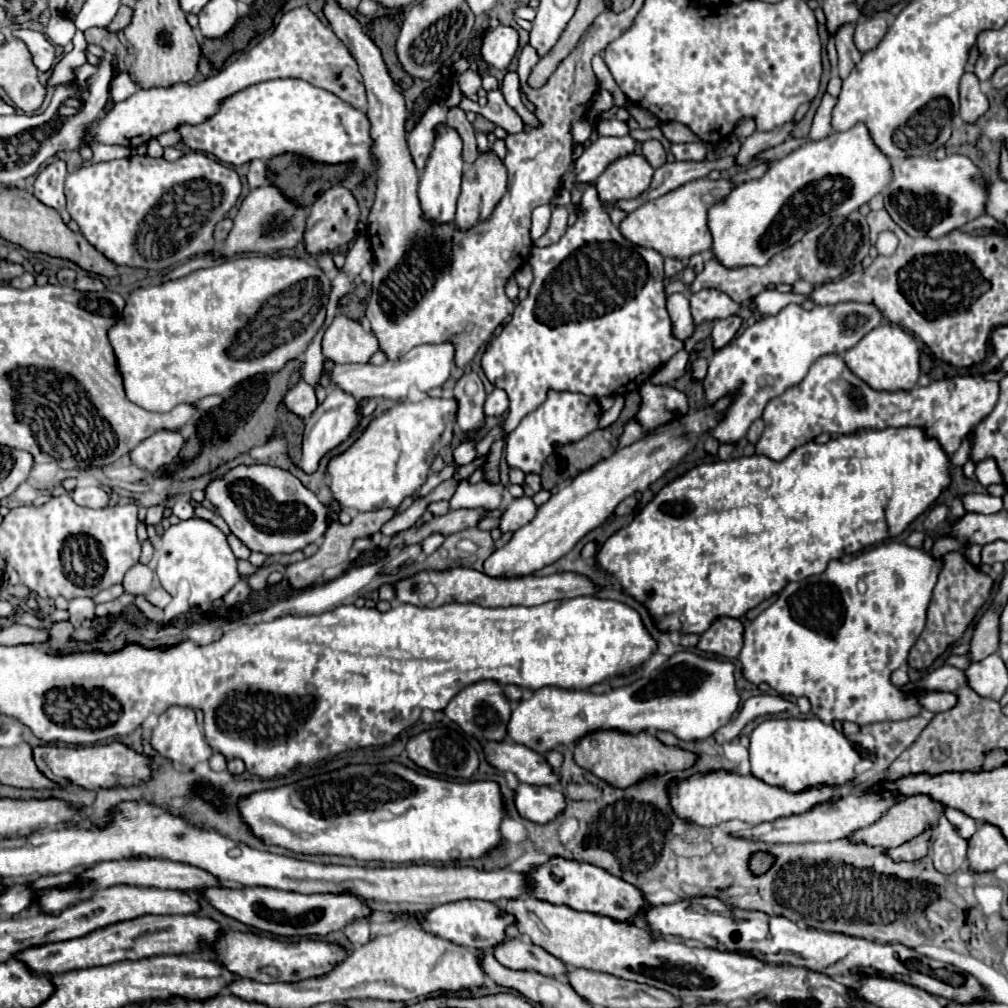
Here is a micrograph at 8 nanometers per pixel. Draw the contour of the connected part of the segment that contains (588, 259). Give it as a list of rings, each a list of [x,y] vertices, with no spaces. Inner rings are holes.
[[[594,184],[586,186],[580,206],[584,212],[566,228],[556,244],[546,248],[532,246],[528,258],[534,272],[530,294],[516,306],[512,320],[482,354],[486,378],[506,390],[510,398],[508,418],[504,420],[506,432],[512,432],[528,412],[536,410],[546,400],[548,390],[580,392],[592,398],[626,394],[638,390],[650,380],[652,372],[664,366],[676,352],[684,350],[684,342],[672,334],[672,320],[666,312],[662,256],[652,248],[628,242],[620,234],[610,222],[608,212],[600,208]]]

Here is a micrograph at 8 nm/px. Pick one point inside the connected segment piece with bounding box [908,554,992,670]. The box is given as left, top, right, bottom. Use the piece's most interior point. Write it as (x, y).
(961, 590)

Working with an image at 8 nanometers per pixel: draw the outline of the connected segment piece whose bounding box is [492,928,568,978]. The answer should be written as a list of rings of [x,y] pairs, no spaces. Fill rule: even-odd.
[[[508,928],[508,936],[502,944],[492,948],[494,958],[512,970],[534,970],[544,976],[564,976],[566,964],[552,954],[548,954],[544,948],[532,944],[526,936],[520,936],[514,928]]]

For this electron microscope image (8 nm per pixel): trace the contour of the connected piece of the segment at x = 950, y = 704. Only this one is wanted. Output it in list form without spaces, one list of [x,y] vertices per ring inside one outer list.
[[[926,692],[924,696],[920,696],[920,702],[928,712],[938,714],[938,712],[952,710],[958,704],[958,696],[956,692]]]

